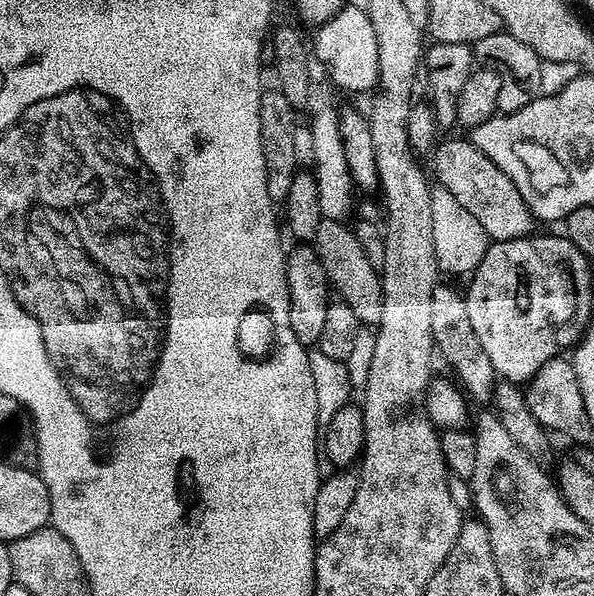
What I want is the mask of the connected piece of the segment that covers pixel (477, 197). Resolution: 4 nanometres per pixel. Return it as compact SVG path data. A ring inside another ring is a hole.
M469 138L446 139L435 146L432 152L434 159L434 175L437 186L448 189L480 225L484 225L484 233L490 236L491 240L499 239L522 239L535 230L536 220L534 214L528 209L524 197L520 197L520 191L500 169L476 145L471 143Z

